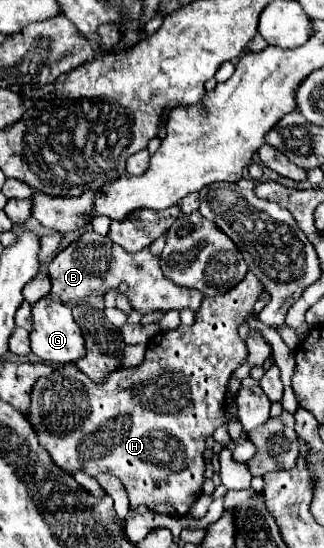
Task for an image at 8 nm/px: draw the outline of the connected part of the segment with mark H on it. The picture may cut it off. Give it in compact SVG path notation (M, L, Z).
M249 271L231 291L217 297L205 297L191 327L179 325L175 331L159 331L149 339L141 365L113 371L113 375L109 375L101 385L93 383L71 363L59 365L53 375L37 379L25 417L33 425L41 447L49 451L53 463L69 475L85 469L91 477L101 473L117 477L127 491L131 507L143 505L157 513L171 513L171 517L187 515L201 495L201 483L205 477L205 439L223 425L227 383L233 371L247 357L247 345L239 337L239 325L245 323L249 313L253 313L253 305L259 301L263 291L265 287L261 287L261 281Z

